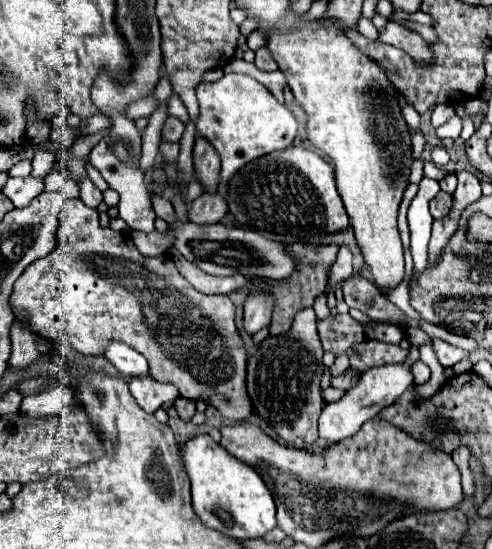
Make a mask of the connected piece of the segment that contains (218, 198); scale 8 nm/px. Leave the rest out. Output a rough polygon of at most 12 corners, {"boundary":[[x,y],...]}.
{"boundary":[[226,73],[200,83],[198,135],[222,159],[218,189],[188,219],[218,223],[228,183],[286,149],[298,121],[262,83]]}

